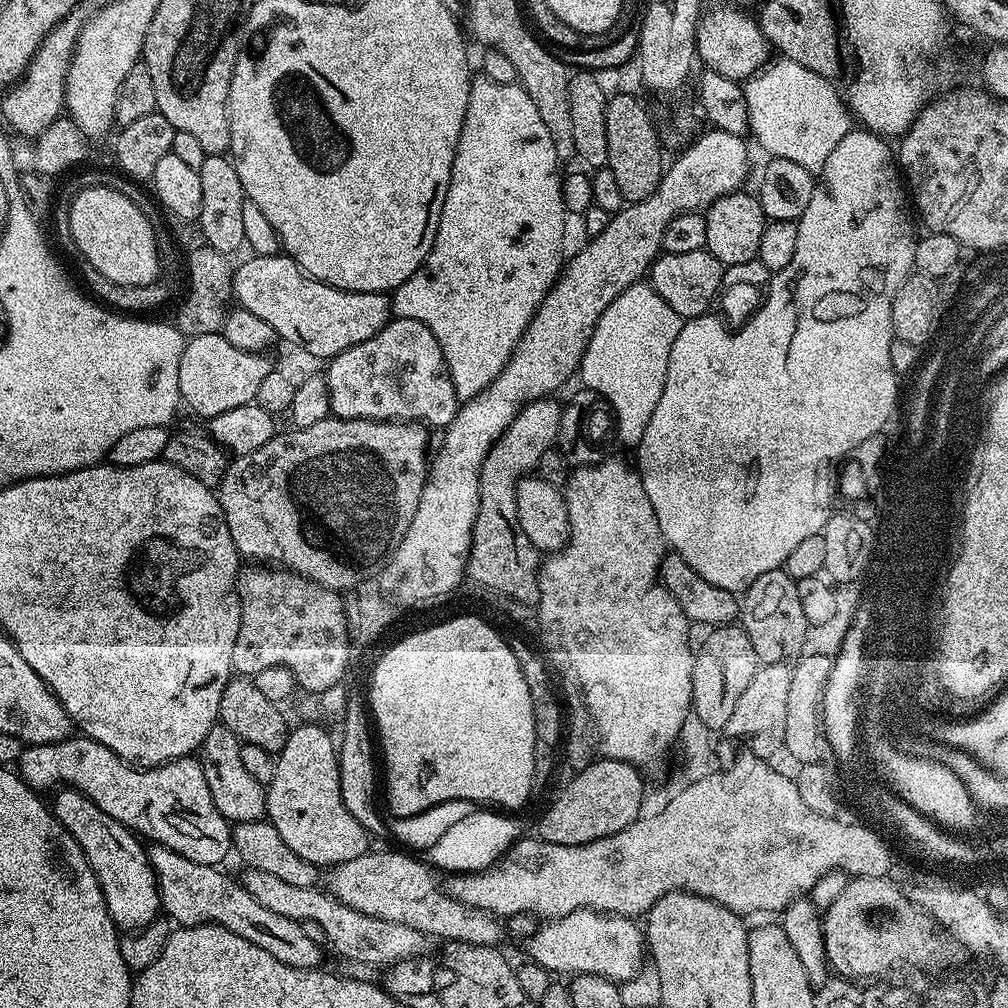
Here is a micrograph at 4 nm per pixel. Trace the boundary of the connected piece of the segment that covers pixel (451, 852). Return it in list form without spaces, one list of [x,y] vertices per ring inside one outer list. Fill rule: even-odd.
[[[477,810],[461,822],[451,826],[428,851],[429,861],[437,868],[459,874],[461,872],[480,871],[496,863],[526,832],[526,826],[502,812]]]

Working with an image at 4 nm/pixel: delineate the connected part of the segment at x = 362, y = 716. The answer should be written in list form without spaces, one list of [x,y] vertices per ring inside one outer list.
[[[356,678],[352,683],[345,685],[347,694],[347,710],[343,724],[340,726],[342,738],[339,737],[337,756],[339,758],[339,786],[342,790],[342,800],[346,803],[346,808],[359,824],[368,831],[369,835],[385,833],[386,822],[382,820],[376,808],[376,780],[378,784],[378,764],[374,762],[374,740],[370,738],[372,728],[368,715],[368,704],[366,701],[367,685],[360,678]]]

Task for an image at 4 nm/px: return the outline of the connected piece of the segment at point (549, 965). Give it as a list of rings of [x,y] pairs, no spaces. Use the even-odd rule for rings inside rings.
[[[588,908],[574,910],[557,920],[541,923],[528,940],[528,956],[548,972],[602,975],[615,982],[629,980],[640,971],[646,960],[646,936],[635,919],[591,912]]]

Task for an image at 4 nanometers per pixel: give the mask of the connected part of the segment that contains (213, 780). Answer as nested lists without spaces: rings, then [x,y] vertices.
[[[217,722],[198,749],[198,759],[206,774],[206,786],[210,786],[210,798],[214,798],[214,806],[218,806],[220,813],[233,825],[263,820],[268,810],[265,785],[258,783],[245,769],[240,745],[238,737],[226,725]]]

